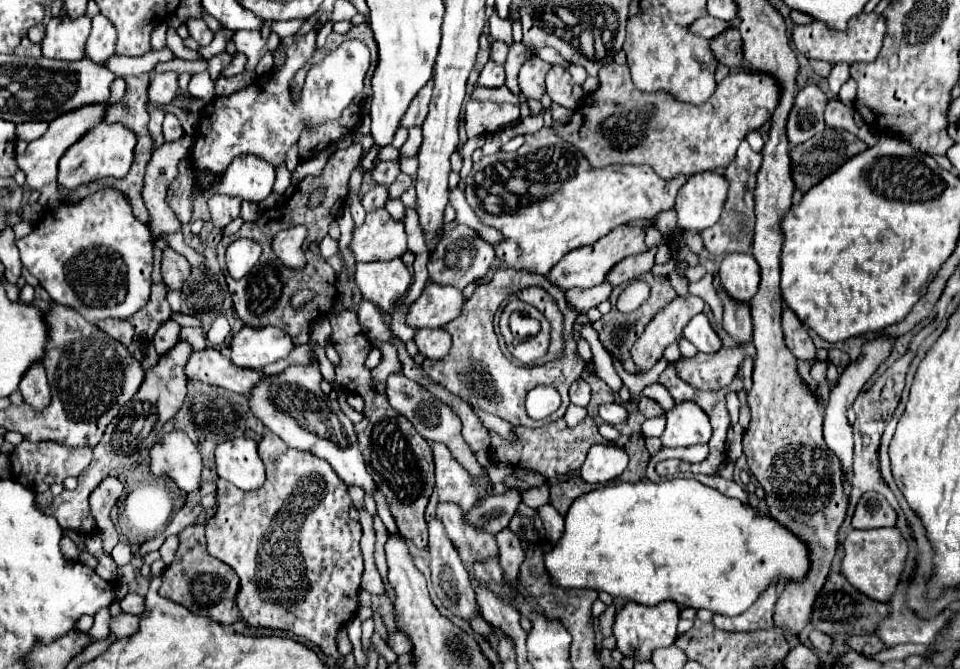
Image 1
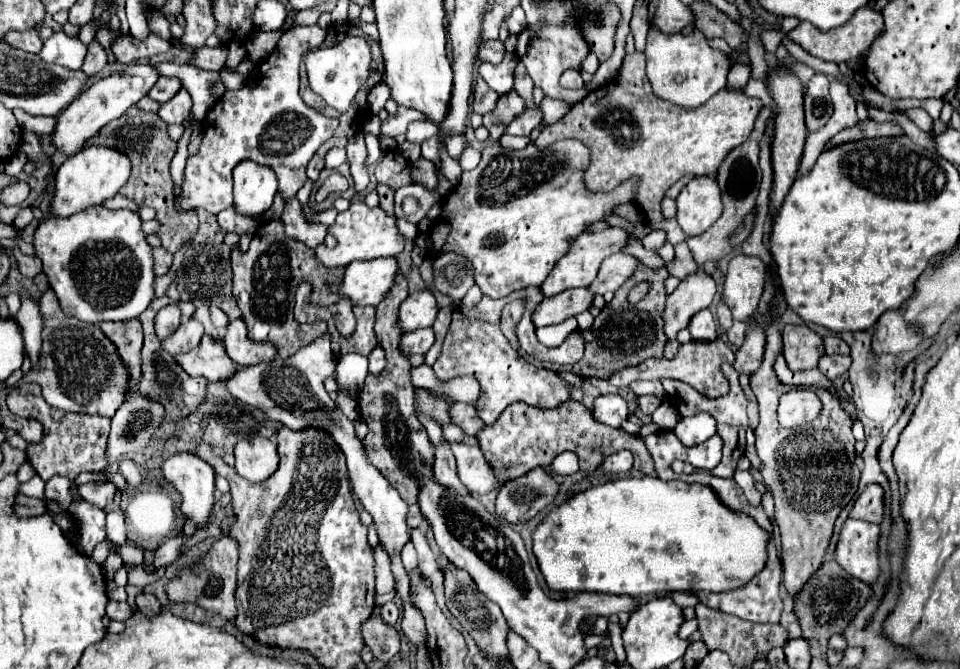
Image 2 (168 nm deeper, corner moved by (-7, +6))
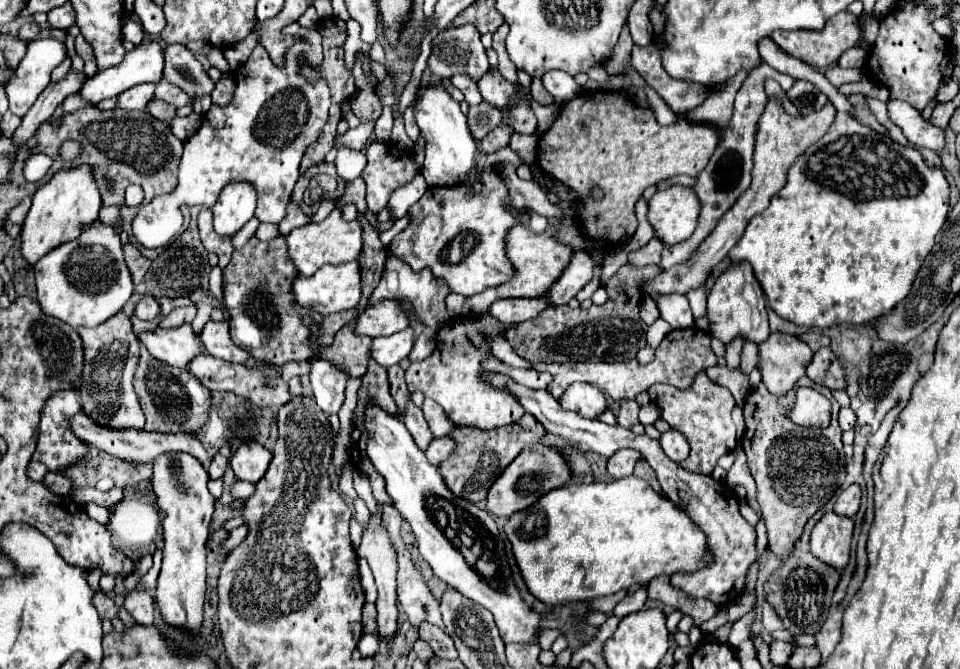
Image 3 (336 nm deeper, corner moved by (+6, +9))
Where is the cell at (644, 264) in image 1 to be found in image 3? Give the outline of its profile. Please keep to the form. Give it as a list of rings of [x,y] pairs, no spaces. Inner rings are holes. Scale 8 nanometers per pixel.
[[[575,252],[567,264],[567,270],[563,270],[563,276],[555,280],[555,286],[551,286],[543,298],[549,302],[549,306],[569,304],[569,300],[575,298],[575,294],[591,280],[593,270],[595,262],[585,252]]]

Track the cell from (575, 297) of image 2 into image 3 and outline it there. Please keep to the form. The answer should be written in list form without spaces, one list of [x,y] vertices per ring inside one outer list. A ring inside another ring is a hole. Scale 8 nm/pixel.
[[[507,298],[493,302],[489,308],[489,314],[497,318],[501,324],[513,326],[525,320],[535,318],[539,312],[547,308],[547,302],[543,298]]]

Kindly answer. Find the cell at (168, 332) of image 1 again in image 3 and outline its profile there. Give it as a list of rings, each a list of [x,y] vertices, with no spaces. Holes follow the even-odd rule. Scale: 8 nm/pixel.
[[[145,294],[137,304],[135,304],[135,316],[141,318],[141,320],[153,320],[159,316],[159,302],[151,296],[151,294]]]

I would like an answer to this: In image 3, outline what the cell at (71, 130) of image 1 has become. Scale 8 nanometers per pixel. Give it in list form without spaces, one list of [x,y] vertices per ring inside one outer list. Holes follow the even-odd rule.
[[[153,40],[153,42],[139,44],[131,52],[127,52],[119,66],[113,66],[109,70],[97,72],[93,78],[87,78],[87,82],[81,88],[81,96],[95,106],[99,100],[105,100],[105,98],[111,98],[115,94],[121,94],[127,88],[133,88],[133,86],[143,84],[143,82],[157,84],[161,78],[163,78],[163,46]]]

